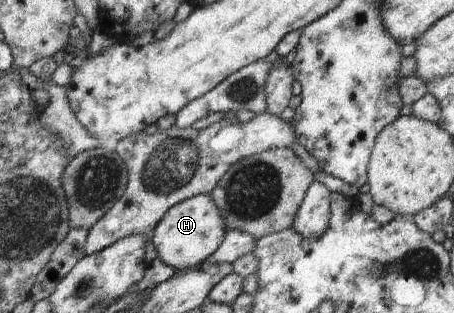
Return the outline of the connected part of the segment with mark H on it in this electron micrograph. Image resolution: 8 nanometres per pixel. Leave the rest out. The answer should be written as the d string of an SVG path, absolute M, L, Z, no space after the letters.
M199 194L168 209L151 238L159 259L171 268L182 270L207 260L217 251L228 230L212 197L209 197L209 194Z

